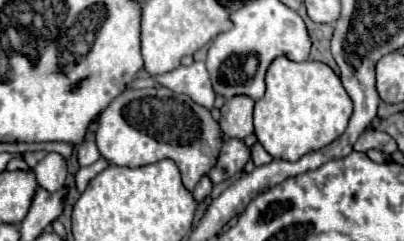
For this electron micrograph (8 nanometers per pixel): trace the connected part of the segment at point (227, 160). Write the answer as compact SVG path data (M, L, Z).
M227 140L221 148L217 164L209 172L213 186L239 176L247 162L249 162L249 148L241 140Z

